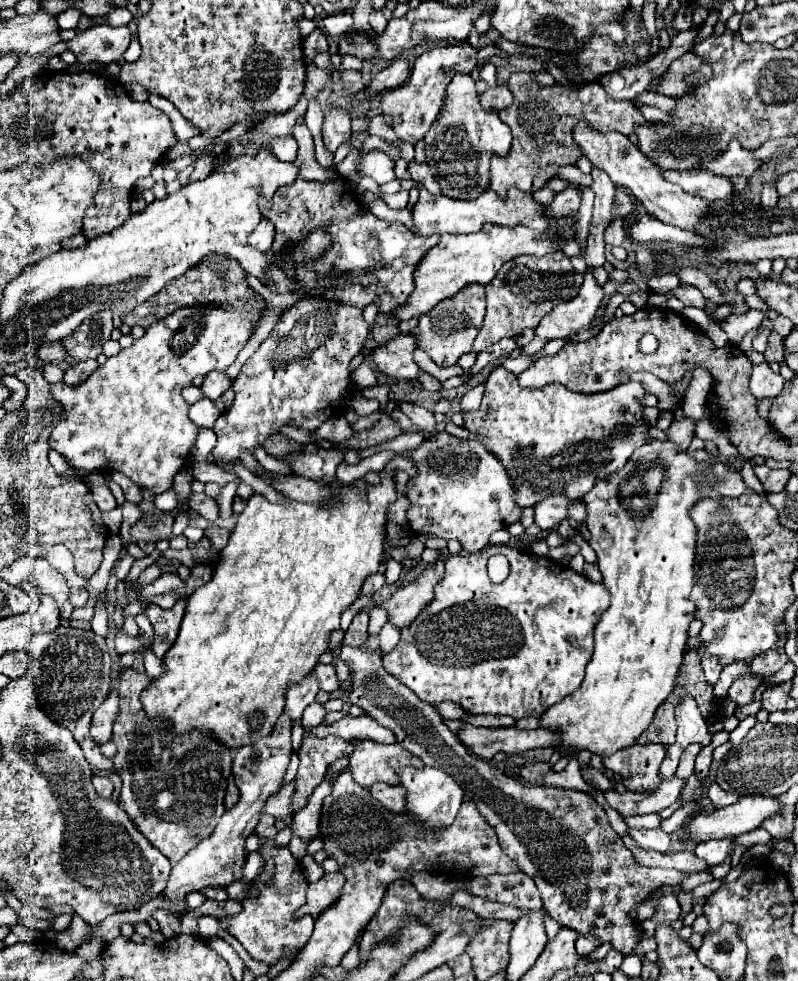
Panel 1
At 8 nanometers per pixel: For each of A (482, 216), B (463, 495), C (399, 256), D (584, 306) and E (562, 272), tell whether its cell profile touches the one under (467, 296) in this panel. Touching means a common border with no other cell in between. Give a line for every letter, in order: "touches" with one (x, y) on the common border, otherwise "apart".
A: apart
B: apart
C: apart
D: apart
E: touches (483, 318)

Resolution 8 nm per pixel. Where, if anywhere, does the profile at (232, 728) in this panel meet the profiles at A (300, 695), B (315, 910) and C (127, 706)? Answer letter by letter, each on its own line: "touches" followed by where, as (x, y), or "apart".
A: touches (288, 687)
B: apart
C: touches (169, 728)

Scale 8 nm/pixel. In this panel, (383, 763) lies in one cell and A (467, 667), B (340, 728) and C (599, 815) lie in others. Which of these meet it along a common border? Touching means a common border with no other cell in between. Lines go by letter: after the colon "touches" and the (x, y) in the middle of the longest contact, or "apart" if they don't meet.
A: apart
B: touches (378, 741)
C: touches (410, 752)

